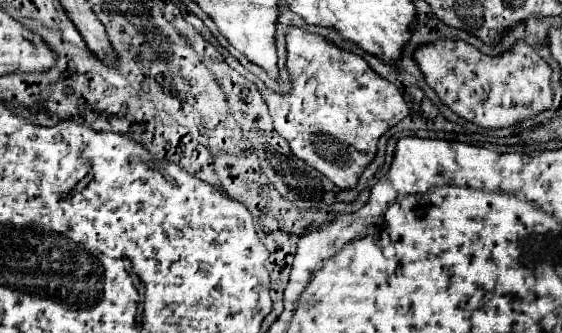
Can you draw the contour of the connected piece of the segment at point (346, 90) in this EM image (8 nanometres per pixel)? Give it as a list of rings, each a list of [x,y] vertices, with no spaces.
[[[288,26],[286,52],[288,58],[296,58],[296,88],[280,94],[280,108],[268,108],[274,120],[274,128],[284,140],[288,140],[292,152],[300,160],[322,172],[338,188],[354,188],[362,170],[374,160],[378,138],[390,126],[396,126],[402,118],[406,118],[410,108],[398,88],[378,76],[362,56],[338,48],[334,42],[322,38],[320,34],[310,34],[298,26]]]

